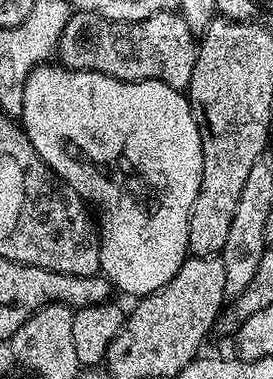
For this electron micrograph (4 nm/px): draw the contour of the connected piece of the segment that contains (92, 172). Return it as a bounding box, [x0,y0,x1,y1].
[19,65,203,297]

